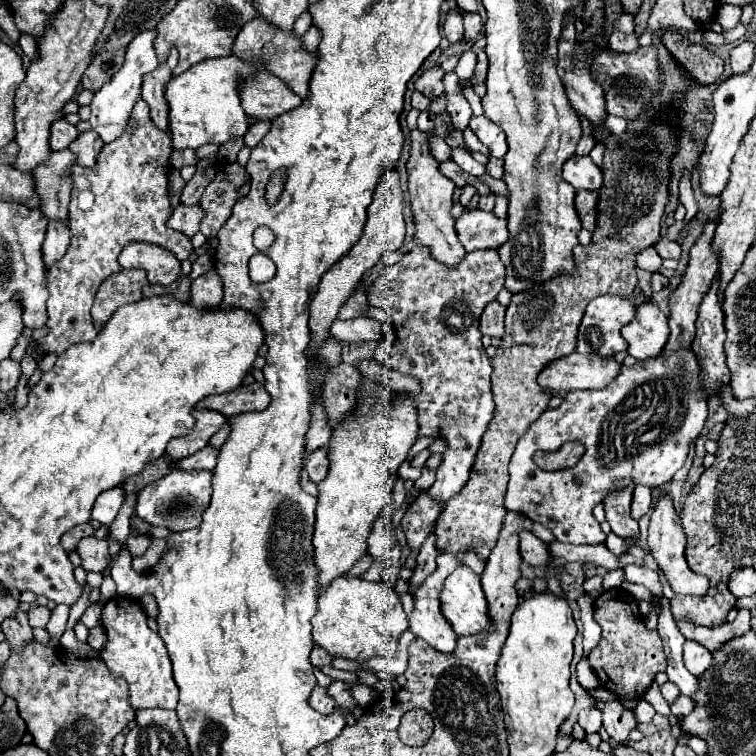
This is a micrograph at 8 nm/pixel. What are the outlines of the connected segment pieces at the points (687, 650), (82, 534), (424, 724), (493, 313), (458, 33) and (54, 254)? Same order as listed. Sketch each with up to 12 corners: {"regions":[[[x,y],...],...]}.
{"regions":[[[684,643],[684,663],[702,677],[712,667],[712,653],[700,643]],[[90,523],[70,529],[62,537],[62,547],[74,551],[82,539],[94,535]],[[424,709],[402,717],[398,735],[408,745],[422,745],[434,729]],[[498,301],[486,305],[480,317],[482,335],[504,337],[504,311]],[[450,11],[444,23],[444,35],[454,45],[464,41],[462,15]],[[50,223],[42,243],[42,261],[50,269],[70,243],[68,227]]]}

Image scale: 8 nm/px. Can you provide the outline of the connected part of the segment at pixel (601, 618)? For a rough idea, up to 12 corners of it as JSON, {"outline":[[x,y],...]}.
{"outline":[[624,589],[594,601],[602,627],[588,661],[622,701],[666,671],[657,630]]}

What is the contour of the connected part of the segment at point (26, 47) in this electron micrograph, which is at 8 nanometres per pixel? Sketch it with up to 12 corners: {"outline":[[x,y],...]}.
{"outline":[[22,35],[20,47],[32,61],[38,59],[36,41]]}

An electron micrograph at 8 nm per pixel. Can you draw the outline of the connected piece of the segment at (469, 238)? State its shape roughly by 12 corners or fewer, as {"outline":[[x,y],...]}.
{"outline":[[486,211],[456,221],[466,251],[498,249],[510,239],[508,221]]}

